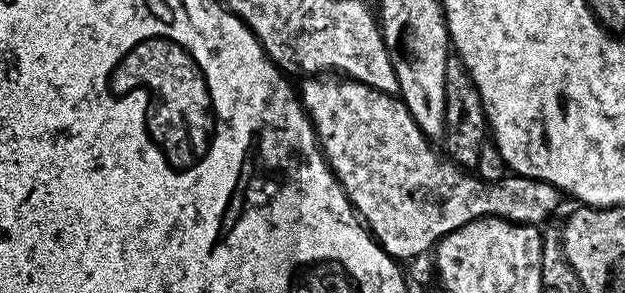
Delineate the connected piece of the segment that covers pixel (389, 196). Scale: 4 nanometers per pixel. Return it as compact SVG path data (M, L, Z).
M334 72L307 76L302 81L298 83L297 93L303 103L303 111L315 128L315 137L319 140L323 157L331 165L335 179L346 192L355 213L389 257L396 260L418 259L425 255L423 253L427 249L428 253L438 246L446 234L478 218L505 218L523 226L542 227L558 212L561 191L553 184L520 174L511 174L501 182L483 182L464 167L456 166L440 151L439 155L431 147L434 146L432 139L426 138L421 128L417 128L417 120L409 116L409 108L405 108L402 98L369 88L369 84L355 82Z

